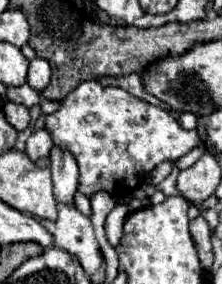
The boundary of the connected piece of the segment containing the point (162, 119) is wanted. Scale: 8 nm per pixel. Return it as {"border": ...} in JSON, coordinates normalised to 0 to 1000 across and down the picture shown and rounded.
{"border":[[[378,285],[360,292],[306,342],[279,356],[279,377],[207,412],[207,461],[234,482],[243,511],[315,532],[360,595],[360,673],[405,694],[423,673],[486,673],[495,687],[568,687],[604,673],[604,658],[631,651],[631,630],[649,630],[703,581],[730,567],[793,567],[874,518],[910,511],[910,482],[892,475],[892,454],[838,461],[802,440],[784,412],[766,412],[757,391],[694,377],[640,349],[595,342],[577,320],[532,306],[459,306],[441,285]]]}

